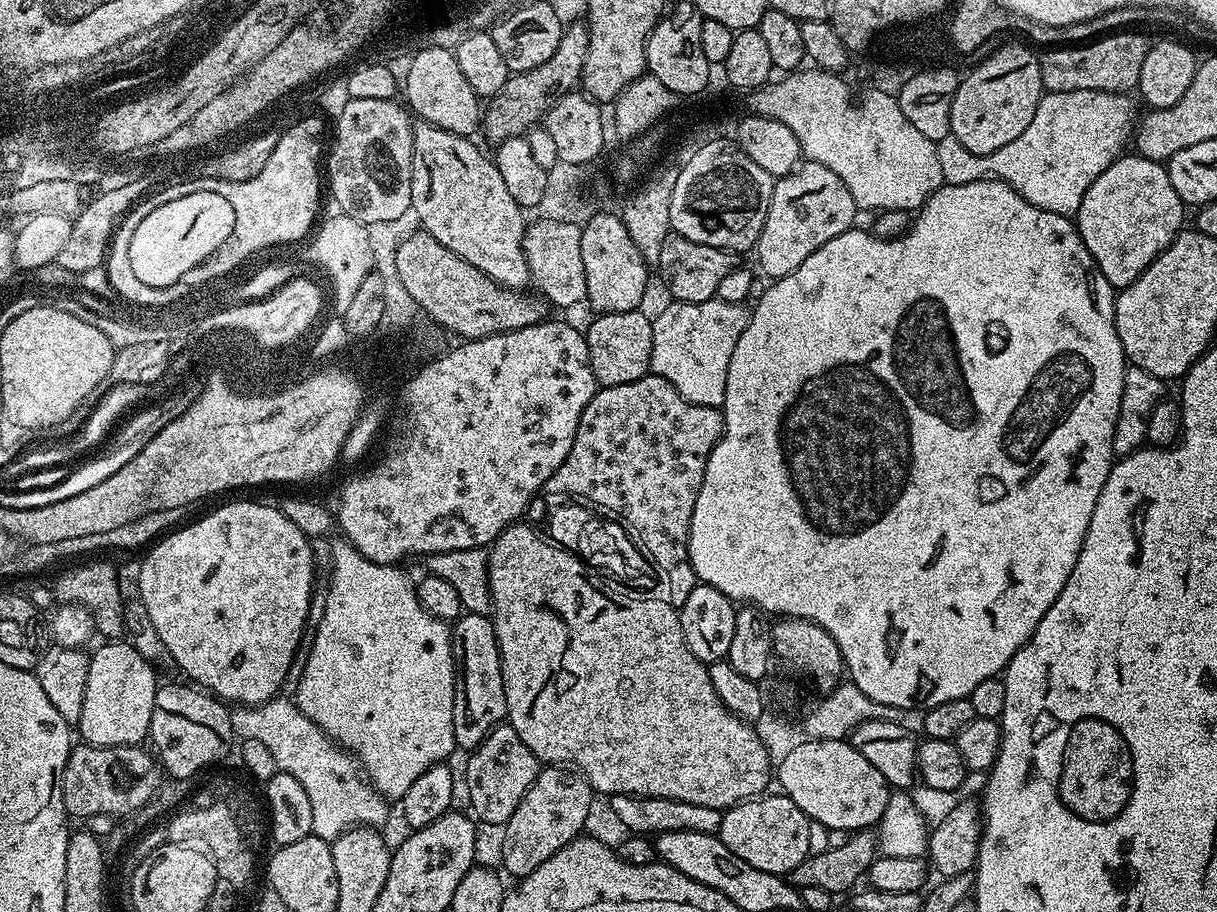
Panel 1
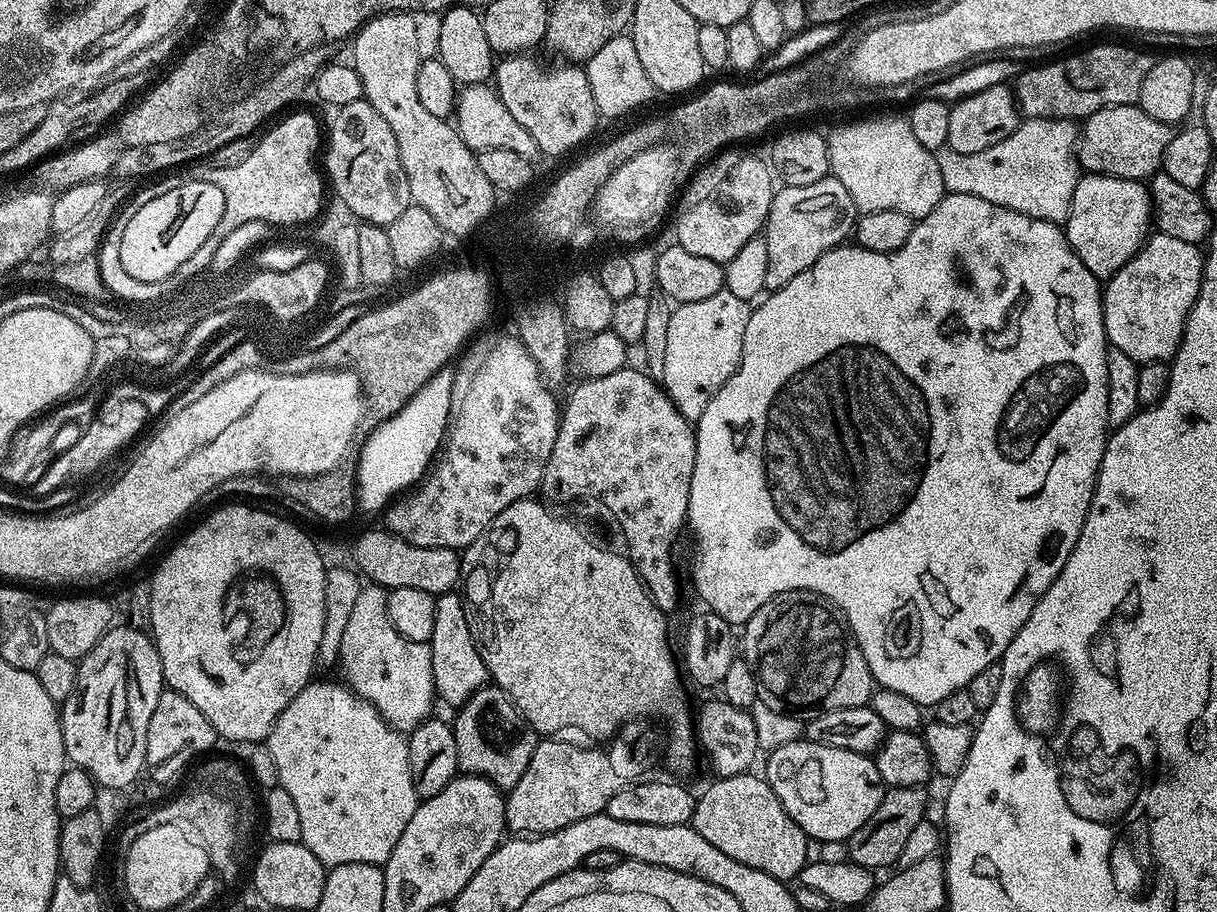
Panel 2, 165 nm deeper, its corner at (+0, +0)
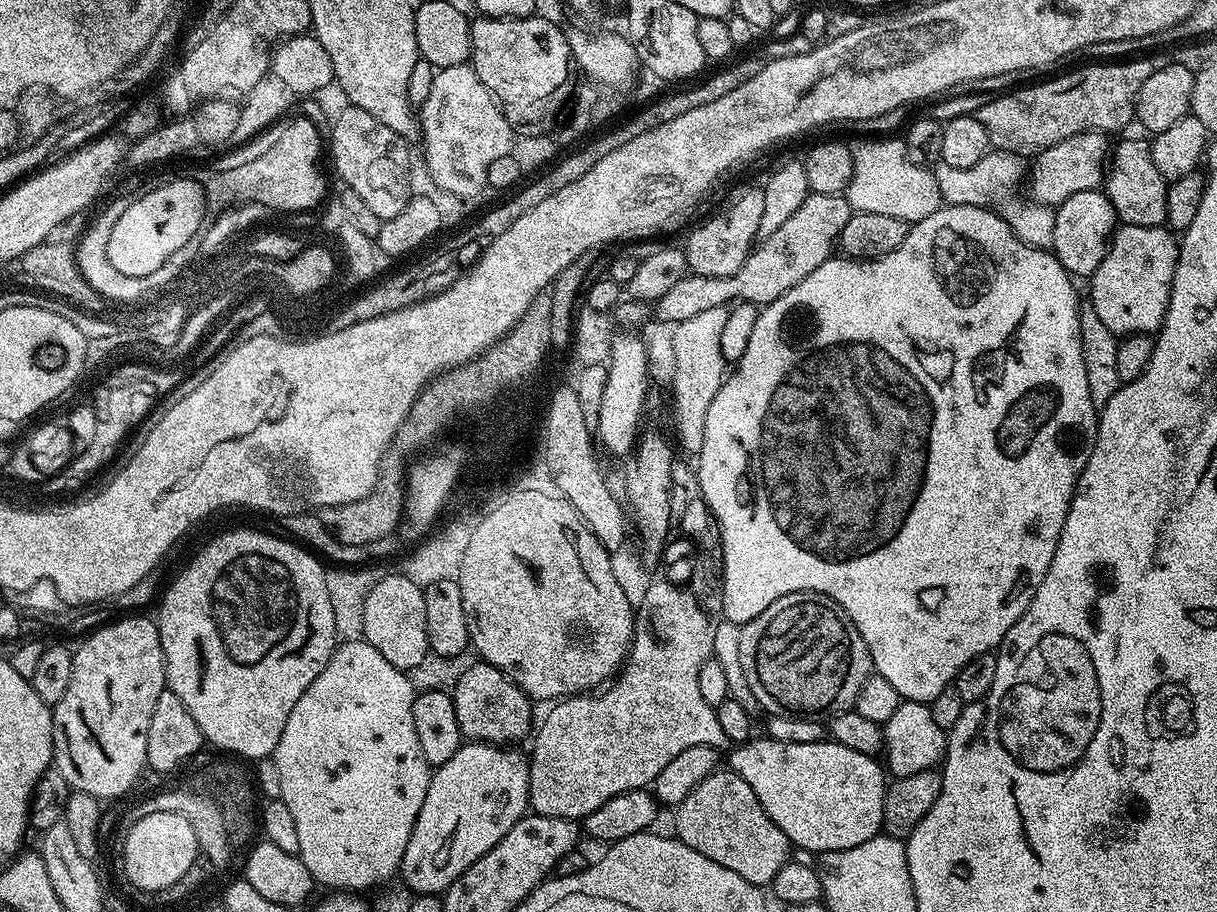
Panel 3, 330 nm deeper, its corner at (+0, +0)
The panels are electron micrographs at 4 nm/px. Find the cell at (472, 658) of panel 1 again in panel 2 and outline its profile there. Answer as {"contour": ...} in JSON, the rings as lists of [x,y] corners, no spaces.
{"contour":[[[453,590],[436,597],[434,634],[429,638],[427,646],[432,655],[436,695],[441,701],[455,706],[465,704],[479,688],[489,683],[486,662],[482,662],[482,654],[478,654],[478,646],[474,646],[474,638],[466,622],[464,597],[459,591]]]}

